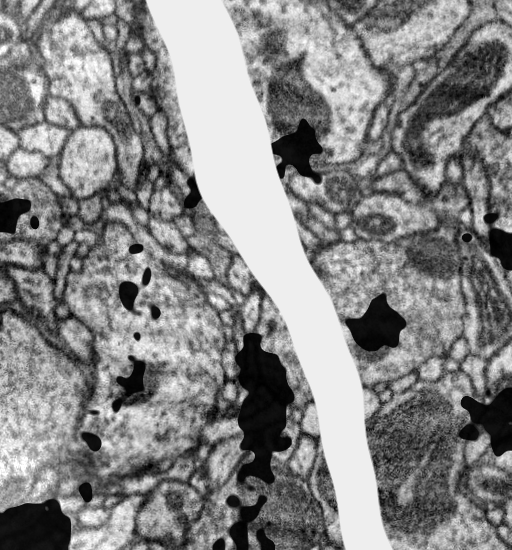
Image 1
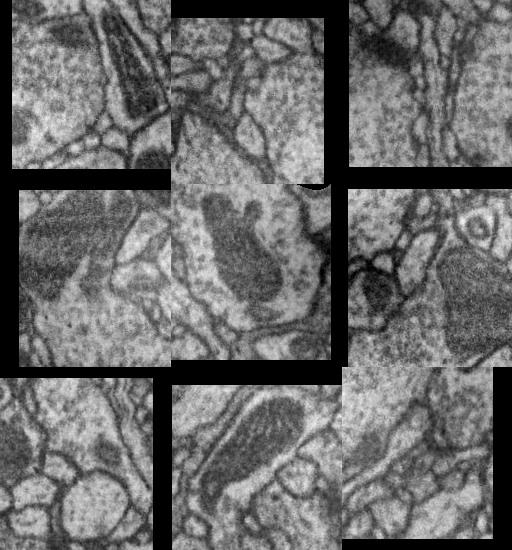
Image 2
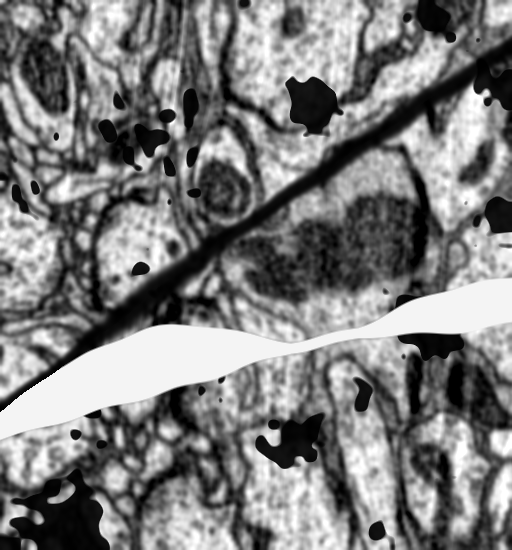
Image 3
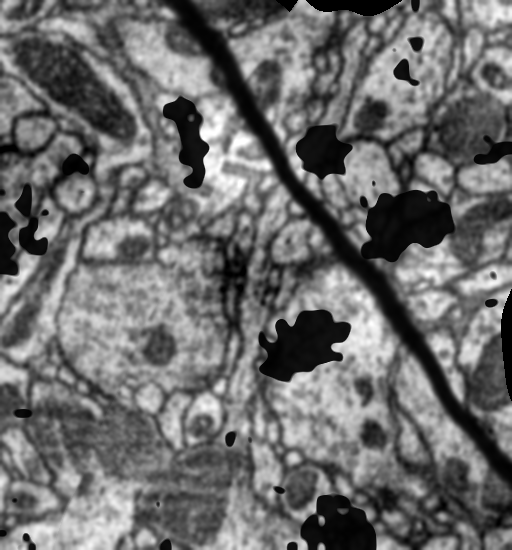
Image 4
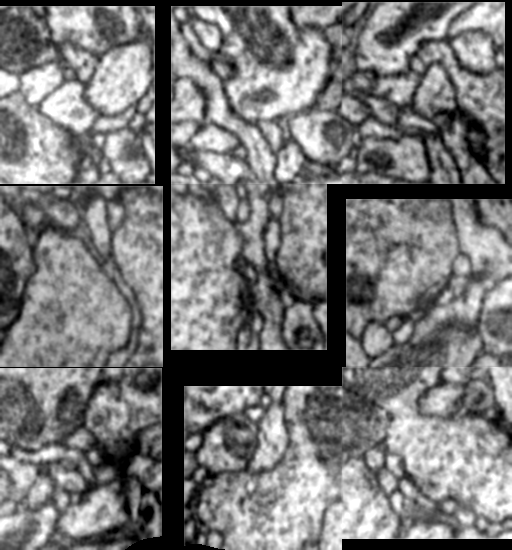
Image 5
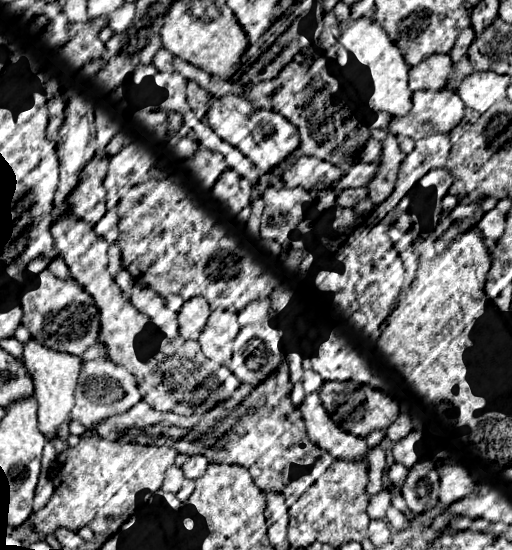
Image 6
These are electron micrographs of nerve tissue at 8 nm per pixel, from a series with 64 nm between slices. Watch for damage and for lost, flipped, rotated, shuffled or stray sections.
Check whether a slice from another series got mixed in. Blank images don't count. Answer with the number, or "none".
3

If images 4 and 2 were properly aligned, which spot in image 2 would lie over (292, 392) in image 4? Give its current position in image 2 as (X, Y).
(392, 196)

